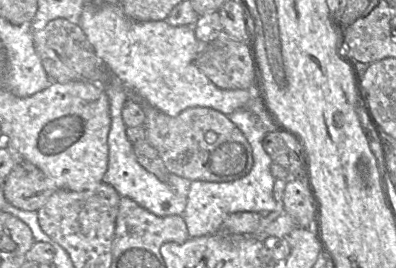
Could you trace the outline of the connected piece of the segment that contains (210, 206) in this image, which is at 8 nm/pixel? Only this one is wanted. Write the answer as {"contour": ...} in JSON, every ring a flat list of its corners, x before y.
{"contour":[[241,108,230,115,229,119,242,131,249,142,253,166,245,176,229,182,191,181,187,196,187,203,182,214,189,237,200,237,214,234,223,228,225,218,237,212,256,212,267,214,281,208,281,202,273,197,275,177,271,174,272,159,263,148,263,138,267,134,263,122,257,115,247,109]]}

